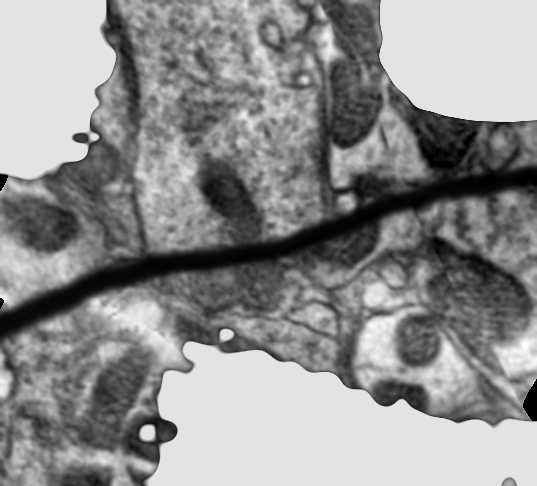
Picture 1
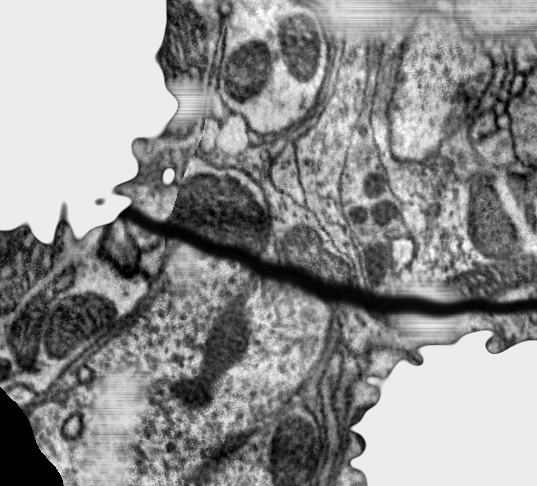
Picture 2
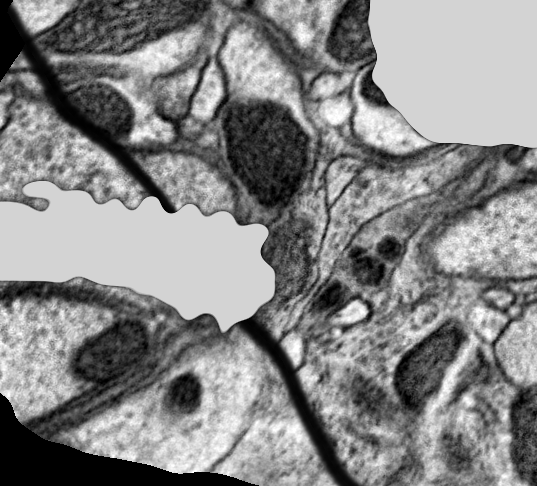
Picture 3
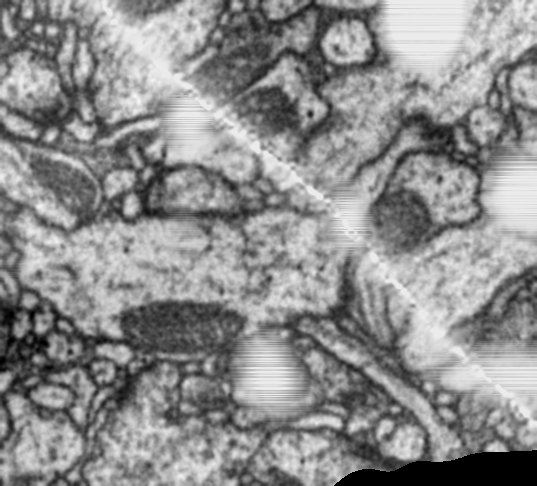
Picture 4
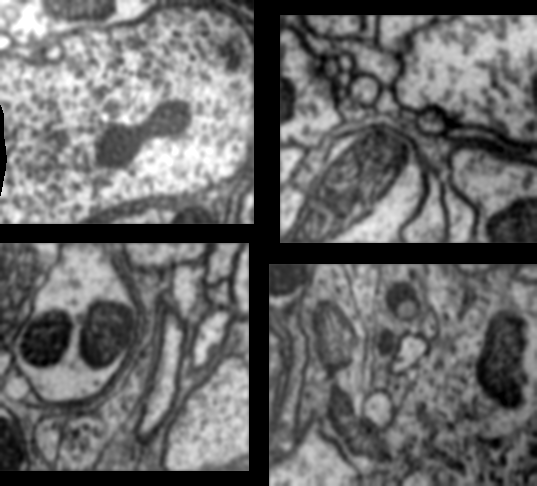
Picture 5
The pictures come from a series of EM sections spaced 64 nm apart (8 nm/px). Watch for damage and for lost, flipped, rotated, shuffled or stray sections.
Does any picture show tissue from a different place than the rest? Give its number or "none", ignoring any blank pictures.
4

